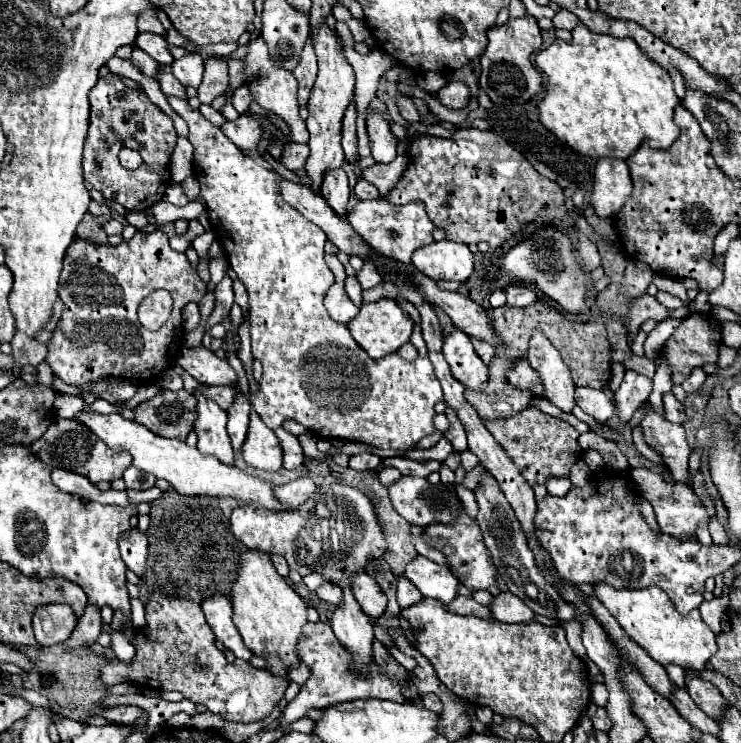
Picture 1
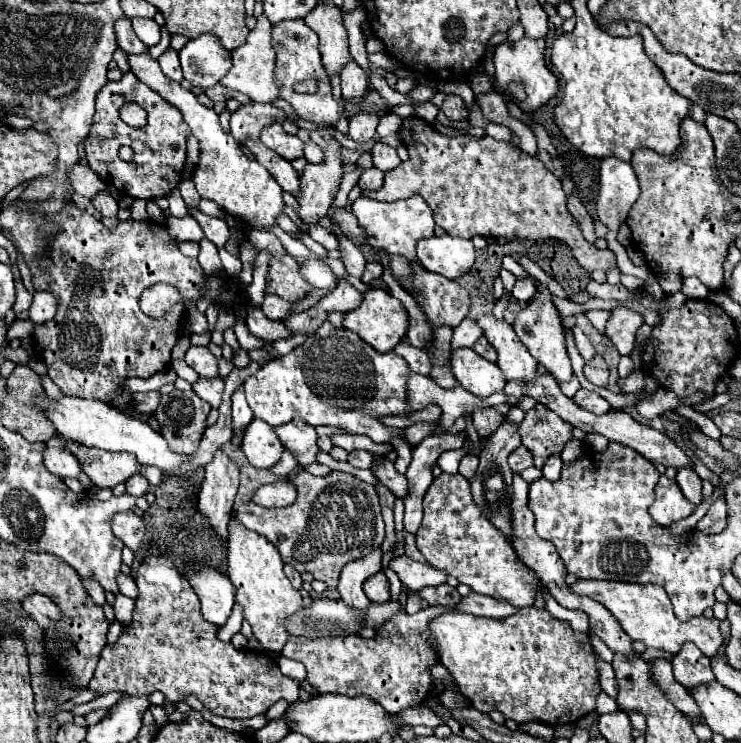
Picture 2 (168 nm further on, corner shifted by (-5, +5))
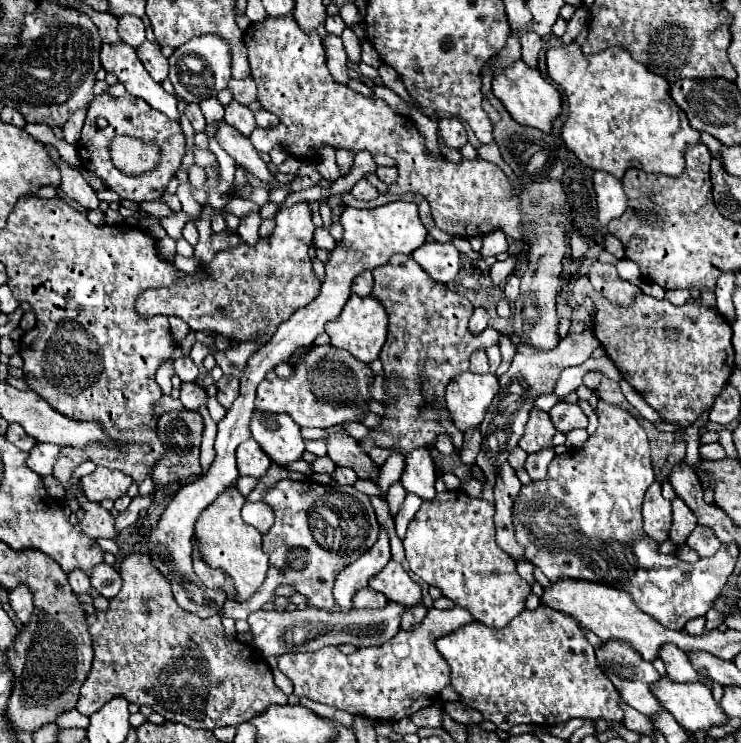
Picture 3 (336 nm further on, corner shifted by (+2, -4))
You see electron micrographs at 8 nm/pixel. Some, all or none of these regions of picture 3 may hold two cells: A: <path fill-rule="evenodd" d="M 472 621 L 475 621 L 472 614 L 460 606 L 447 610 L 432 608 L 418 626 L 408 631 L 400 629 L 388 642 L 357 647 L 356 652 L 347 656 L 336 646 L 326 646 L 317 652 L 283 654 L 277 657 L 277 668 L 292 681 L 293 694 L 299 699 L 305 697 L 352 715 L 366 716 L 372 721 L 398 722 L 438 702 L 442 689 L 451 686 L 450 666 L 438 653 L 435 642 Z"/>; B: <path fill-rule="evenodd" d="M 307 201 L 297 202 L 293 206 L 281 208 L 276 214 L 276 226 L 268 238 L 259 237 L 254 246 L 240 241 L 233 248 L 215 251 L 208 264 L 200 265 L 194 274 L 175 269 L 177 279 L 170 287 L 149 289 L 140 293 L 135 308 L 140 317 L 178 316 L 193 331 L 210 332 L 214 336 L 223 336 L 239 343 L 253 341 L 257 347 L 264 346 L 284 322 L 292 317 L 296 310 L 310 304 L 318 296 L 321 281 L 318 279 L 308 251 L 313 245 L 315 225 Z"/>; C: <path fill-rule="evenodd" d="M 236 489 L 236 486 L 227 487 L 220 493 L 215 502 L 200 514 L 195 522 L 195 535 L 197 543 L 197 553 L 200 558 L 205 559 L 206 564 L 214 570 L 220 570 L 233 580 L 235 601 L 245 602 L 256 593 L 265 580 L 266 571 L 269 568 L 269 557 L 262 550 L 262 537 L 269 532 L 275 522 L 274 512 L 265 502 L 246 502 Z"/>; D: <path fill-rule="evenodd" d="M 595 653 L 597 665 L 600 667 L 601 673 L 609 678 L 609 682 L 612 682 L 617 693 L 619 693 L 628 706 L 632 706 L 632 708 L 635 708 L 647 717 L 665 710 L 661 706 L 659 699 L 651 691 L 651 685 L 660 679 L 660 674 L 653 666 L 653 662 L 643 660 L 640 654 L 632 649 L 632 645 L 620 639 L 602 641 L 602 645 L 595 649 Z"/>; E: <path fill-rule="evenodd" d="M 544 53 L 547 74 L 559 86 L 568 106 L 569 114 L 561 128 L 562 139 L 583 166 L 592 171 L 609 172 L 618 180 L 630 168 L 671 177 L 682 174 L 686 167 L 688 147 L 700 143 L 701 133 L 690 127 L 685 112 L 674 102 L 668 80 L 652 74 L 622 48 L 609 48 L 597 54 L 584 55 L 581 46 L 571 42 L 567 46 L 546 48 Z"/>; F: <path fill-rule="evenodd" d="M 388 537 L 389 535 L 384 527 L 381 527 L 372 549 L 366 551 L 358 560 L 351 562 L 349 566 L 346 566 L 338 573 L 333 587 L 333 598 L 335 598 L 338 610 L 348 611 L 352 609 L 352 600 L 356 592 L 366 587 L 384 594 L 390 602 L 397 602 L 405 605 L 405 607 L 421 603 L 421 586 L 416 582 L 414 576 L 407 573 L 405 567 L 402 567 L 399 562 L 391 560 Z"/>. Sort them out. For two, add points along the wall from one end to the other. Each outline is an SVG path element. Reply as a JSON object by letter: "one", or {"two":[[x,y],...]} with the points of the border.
{"A":"one","B":"one","C":{"two":[[245,501],[241,508],[240,516],[263,534]]},"D":"one","E":"one","F":{"two":[[391,560],[368,581],[368,586]]}}

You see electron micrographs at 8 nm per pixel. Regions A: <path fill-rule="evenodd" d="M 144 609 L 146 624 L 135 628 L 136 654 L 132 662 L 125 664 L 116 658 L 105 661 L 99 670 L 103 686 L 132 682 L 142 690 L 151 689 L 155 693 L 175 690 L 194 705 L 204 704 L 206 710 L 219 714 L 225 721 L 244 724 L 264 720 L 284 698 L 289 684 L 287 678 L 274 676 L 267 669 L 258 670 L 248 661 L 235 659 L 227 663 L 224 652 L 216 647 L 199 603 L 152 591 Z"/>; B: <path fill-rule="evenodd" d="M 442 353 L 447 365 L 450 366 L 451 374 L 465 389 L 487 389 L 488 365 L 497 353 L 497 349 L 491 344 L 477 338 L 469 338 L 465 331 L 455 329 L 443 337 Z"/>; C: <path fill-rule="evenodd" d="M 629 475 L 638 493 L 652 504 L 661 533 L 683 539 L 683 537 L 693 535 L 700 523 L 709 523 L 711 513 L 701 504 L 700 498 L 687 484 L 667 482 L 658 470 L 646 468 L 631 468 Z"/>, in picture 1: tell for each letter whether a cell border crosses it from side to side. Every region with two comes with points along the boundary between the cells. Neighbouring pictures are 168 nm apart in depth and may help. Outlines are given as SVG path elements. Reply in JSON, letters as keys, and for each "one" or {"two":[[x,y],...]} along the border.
{"A":"one","B":{"two":[[471,338],[473,351],[487,365]]},"C":"one"}

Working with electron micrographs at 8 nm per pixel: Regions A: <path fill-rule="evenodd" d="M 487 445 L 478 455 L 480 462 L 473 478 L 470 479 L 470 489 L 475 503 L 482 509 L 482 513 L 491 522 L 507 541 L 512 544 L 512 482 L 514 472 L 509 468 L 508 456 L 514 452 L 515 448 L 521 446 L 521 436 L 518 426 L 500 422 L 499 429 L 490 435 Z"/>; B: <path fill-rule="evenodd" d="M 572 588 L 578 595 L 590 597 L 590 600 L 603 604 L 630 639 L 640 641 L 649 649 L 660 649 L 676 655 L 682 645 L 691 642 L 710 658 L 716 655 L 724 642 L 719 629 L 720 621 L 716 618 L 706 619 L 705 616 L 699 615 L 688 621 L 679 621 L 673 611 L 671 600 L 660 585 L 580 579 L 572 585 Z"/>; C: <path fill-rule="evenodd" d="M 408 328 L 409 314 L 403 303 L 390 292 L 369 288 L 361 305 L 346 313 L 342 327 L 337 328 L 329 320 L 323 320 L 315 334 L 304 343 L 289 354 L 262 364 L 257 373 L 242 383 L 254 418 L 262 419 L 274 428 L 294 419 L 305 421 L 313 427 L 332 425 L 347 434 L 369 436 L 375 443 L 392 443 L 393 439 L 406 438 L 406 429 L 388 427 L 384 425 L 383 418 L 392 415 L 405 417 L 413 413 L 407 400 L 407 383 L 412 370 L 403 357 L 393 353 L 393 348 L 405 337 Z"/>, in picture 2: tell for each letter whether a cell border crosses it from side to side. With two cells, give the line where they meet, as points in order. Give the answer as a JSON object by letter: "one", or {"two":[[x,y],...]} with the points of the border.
{"A":"one","B":"one","C":{"two":[[342,327],[344,326],[356,332],[379,352],[392,351]]}}

